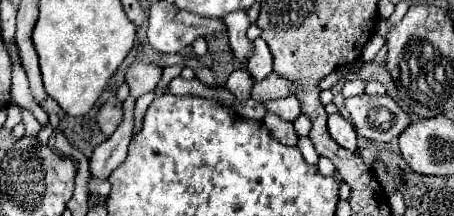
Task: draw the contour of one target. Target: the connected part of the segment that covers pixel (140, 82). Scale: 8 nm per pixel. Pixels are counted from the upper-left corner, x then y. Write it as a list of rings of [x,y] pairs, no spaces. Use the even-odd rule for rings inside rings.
[[[146,62],[130,64],[126,70],[126,84],[130,86],[130,96],[140,98],[142,94],[154,90],[156,84],[160,82],[160,76],[162,76],[162,68],[154,64],[146,64]]]

